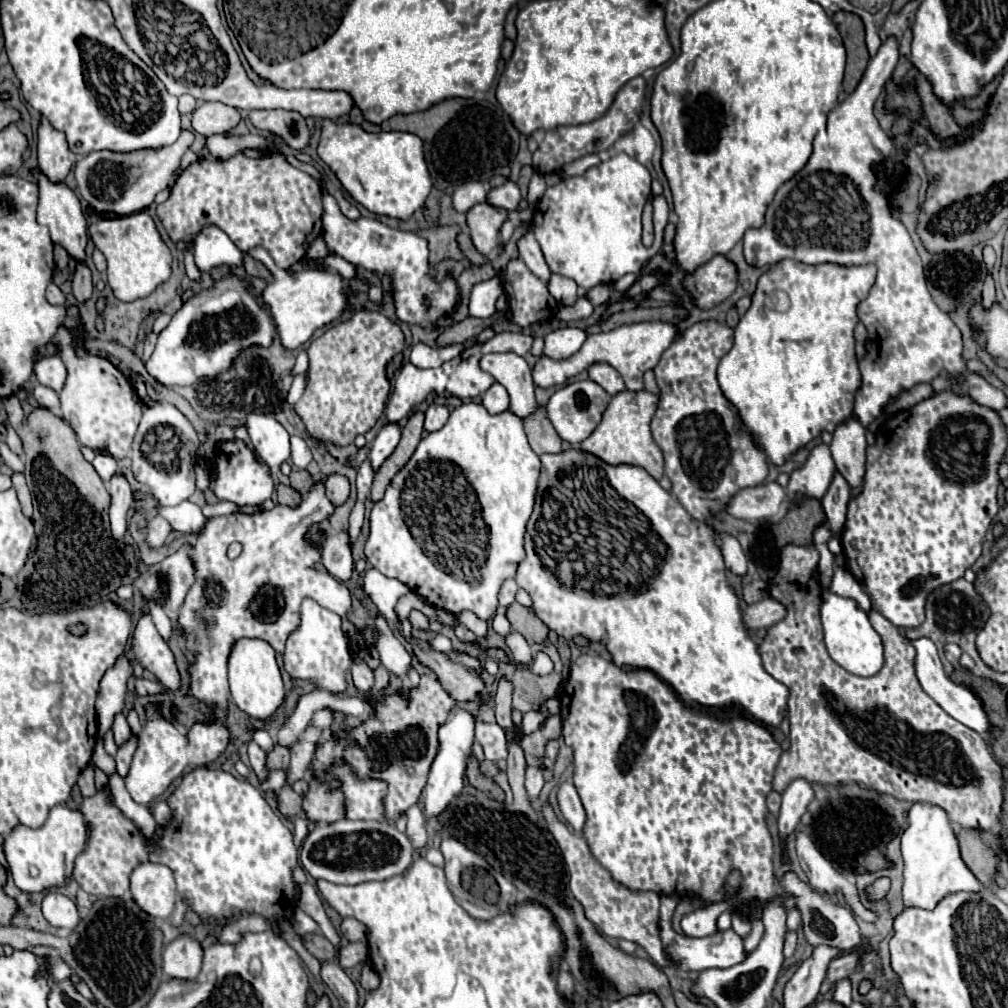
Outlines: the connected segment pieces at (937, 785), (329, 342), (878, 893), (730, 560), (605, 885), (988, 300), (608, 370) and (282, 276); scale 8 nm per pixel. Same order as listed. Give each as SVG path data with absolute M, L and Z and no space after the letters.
M786 546L780 552L780 570L770 584L770 594L784 602L788 614L772 626L760 644L760 656L768 674L790 688L788 720L790 720L790 750L782 754L774 772L774 790L782 794L794 778L806 778L816 784L858 782L866 788L890 794L908 802L930 802L942 806L954 824L962 828L992 830L1002 816L1002 766L992 748L974 730L966 728L948 716L920 686L914 674L914 648L902 638L900 630L882 618L876 610L868 612L870 624L884 640L884 668L874 678L860 678L840 668L828 654L820 622L820 586L816 580L818 552L814 546Z
M356 308L348 320L316 338L308 346L308 386L294 406L308 432L338 446L346 446L358 434L366 434L384 412L390 394L386 366L402 348L404 334L398 324L366 308Z
M880 878L874 882L874 886L868 890L870 892L870 898L876 898L876 900L884 900L886 898L886 892L890 888L890 880L888 878Z
M720 534L720 550L724 554L724 562L726 562L726 568L736 574L736 576L746 576L748 574L748 566L746 566L746 554L742 552L738 540L730 534Z
M550 802L542 804L542 818L546 820L550 834L556 838L556 842L562 850L562 856L564 856L564 860L568 864L568 872L570 872L570 888L572 888L576 900L584 906L588 920L592 920L594 926L608 938L618 938L618 940L624 938L624 940L632 940L632 942L640 944L658 966L662 966L662 968L676 966L666 956L666 948L660 938L660 928L658 928L660 896L656 892L630 890L630 888L622 886L620 882L616 882L612 878L612 874L590 854L590 846L588 846L586 838L582 838L580 832L570 832L558 820Z
M988 276L986 282L984 282L984 288L982 288L982 308L988 308L996 302L996 296L994 296L994 280Z
M592 364L592 366L588 368L588 374L590 374L590 378L592 378L596 384L600 384L610 396L614 396L614 394L626 390L622 376L620 376L610 364Z
M260 246L248 250L246 254L252 256L254 260L262 262L274 276L274 280L262 292L262 302L270 308L278 338L280 338L282 346L286 346L286 350L296 350L296 348L304 346L318 328L336 320L340 316L340 312L344 310L344 304L346 304L344 294L342 294L344 284L342 284L342 276L338 272L330 272L330 270L320 272L320 270L304 268L296 274L290 274L275 266L268 251Z

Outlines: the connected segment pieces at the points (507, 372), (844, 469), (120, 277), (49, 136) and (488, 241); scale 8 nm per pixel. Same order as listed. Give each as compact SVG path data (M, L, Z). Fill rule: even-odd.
M512 352L486 354L482 356L480 366L508 390L512 414L516 414L518 418L528 418L530 414L534 414L534 410L538 410L530 368L522 356L516 356Z
M852 416L848 422L840 424L834 430L834 440L830 444L832 458L836 462L838 472L850 484L852 494L862 490L862 478L866 474L866 430L864 426Z
M145 210L122 218L100 218L90 224L90 236L108 260L108 284L118 300L134 302L146 298L170 278L172 256Z
M42 118L38 128L38 164L42 174L52 182L64 182L74 164L64 134L54 130L46 118Z
M482 202L468 210L468 228L478 252L488 256L500 244L500 228L508 218L508 210L498 210L488 202Z

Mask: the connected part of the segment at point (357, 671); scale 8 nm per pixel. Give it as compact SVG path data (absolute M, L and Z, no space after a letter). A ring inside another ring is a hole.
M355 658L350 670L352 681L358 690L368 692L374 684L373 671L368 667L363 659Z

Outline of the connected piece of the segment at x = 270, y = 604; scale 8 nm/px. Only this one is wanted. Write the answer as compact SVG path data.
M264 586L258 592L258 596L254 598L254 602L250 604L250 608L252 608L252 612L258 620L274 622L278 618L278 614L282 612L282 608L284 608L284 600L282 600L282 596L276 594L274 588Z

